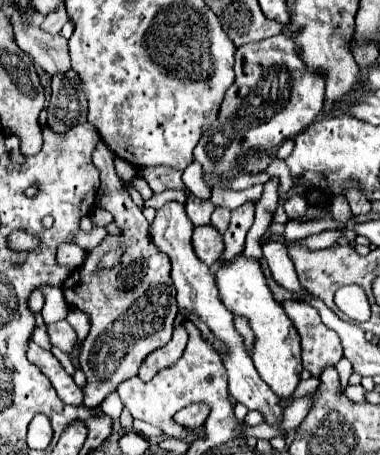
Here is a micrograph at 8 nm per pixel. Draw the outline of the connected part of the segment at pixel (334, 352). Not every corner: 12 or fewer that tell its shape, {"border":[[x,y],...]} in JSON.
{"border":[[307,302],[281,306],[301,336],[303,368],[319,378],[343,358],[337,332]]}

